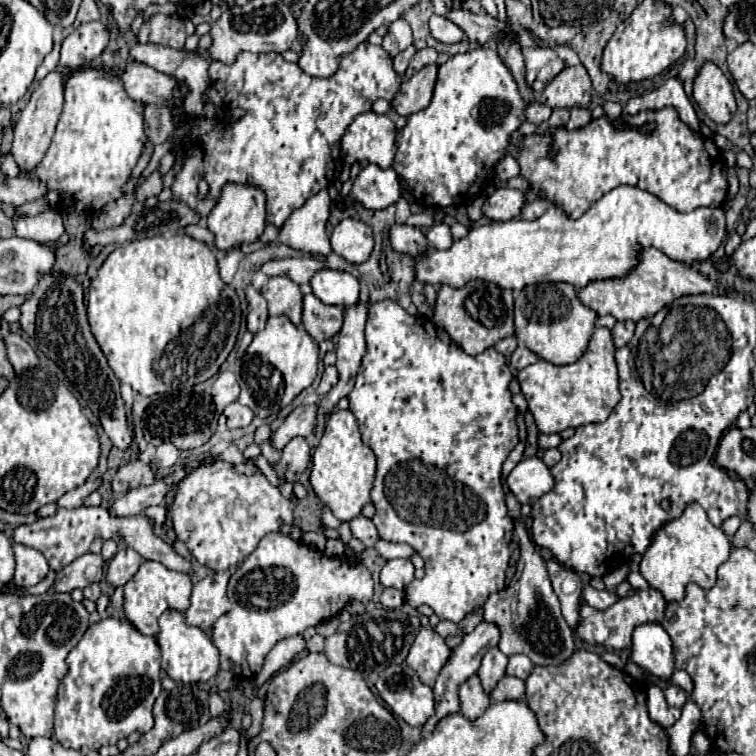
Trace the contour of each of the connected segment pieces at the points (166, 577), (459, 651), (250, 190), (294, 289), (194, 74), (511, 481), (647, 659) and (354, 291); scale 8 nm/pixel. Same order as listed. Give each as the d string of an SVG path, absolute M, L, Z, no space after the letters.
M145 560L141 564L141 568L137 570L137 574L125 584L125 600L123 600L125 616L141 634L155 636L155 634L159 634L157 618L165 610L185 612L189 608L191 590L193 590L193 584L191 584L191 578L187 574L169 570L155 560Z
M481 622L473 632L463 636L463 642L455 648L449 662L441 668L441 674L437 676L437 682L433 686L433 692L435 692L435 716L429 718L429 722L423 726L425 734L431 734L435 730L435 724L439 724L439 720L443 720L443 716L459 712L459 696L457 696L459 684L463 680L467 680L469 676L477 674L481 658L487 652L487 646L497 646L497 644L499 644L499 628L495 628L495 624L487 624L487 622Z
M227 184L217 206L207 216L207 228L215 234L215 248L229 252L241 244L257 242L265 228L265 194L255 186Z
M269 278L269 282L261 288L261 294L267 300L269 316L287 316L295 326L301 324L303 294L291 278Z
M135 44L131 48L131 58L139 60L183 84L189 90L191 100L185 100L187 116L203 114L203 90L209 86L209 58L199 56L197 52L175 50L161 44Z
M537 456L521 460L507 476L507 484L521 504L533 504L555 486L549 468Z
M659 622L641 624L631 636L631 660L639 664L653 680L669 680L673 674L671 638Z
M319 270L311 280L311 288L323 304L349 308L359 302L359 280L349 272Z

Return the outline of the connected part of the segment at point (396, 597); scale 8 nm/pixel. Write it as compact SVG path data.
M385 588L383 594L381 594L381 606L383 606L383 608L393 610L393 608L403 606L403 602L405 602L405 592L403 592L403 590L397 590L397 588Z

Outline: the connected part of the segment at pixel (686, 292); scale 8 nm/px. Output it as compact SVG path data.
M647 248L639 256L639 266L631 270L621 280L597 280L591 282L587 288L579 292L579 298L585 306L595 310L599 316L611 314L615 320L633 320L639 322L641 318L655 316L661 308L677 300L679 296L693 296L693 294L723 294L725 290L719 288L709 276L701 274L696 268L686 263L675 262L667 258L657 248Z

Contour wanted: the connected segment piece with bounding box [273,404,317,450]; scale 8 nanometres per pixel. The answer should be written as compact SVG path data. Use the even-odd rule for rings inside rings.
M301 404L297 406L287 418L285 422L279 426L279 430L273 436L273 446L283 450L283 446L295 438L295 436L311 436L311 432L315 432L315 424L317 424L317 404Z

